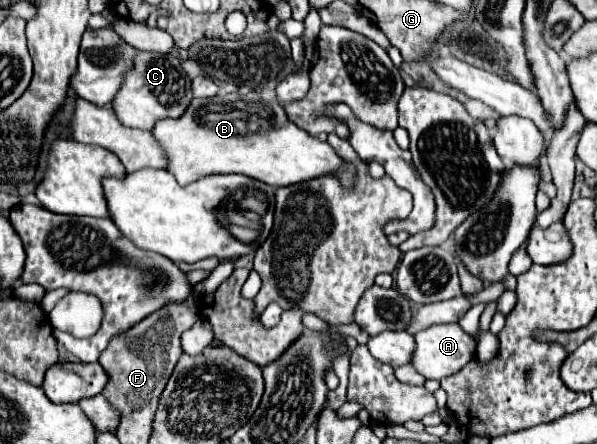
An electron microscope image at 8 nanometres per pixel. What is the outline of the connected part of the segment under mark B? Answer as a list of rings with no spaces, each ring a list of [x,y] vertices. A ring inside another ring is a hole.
[[[238,94],[194,98],[184,116],[176,120],[160,120],[154,126],[152,134],[164,146],[170,160],[168,170],[176,176],[180,186],[186,186],[210,174],[244,174],[274,188],[334,174],[338,176],[342,188],[348,190],[354,186],[354,166],[346,164],[332,150],[332,146],[328,146],[328,142],[306,134],[306,130],[290,122],[278,104],[260,116],[254,116],[254,132],[248,132],[248,120],[252,116],[254,102],[242,100]],[[288,134],[290,138],[284,138]]]

